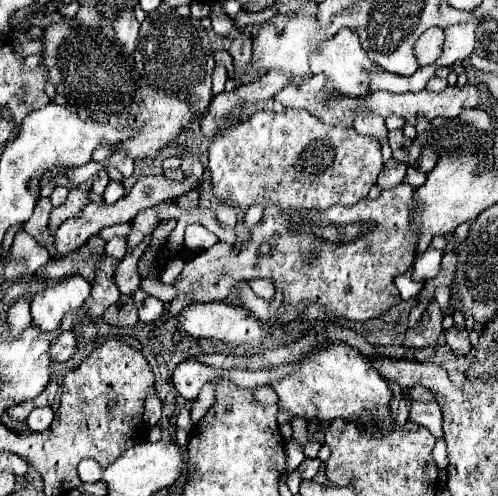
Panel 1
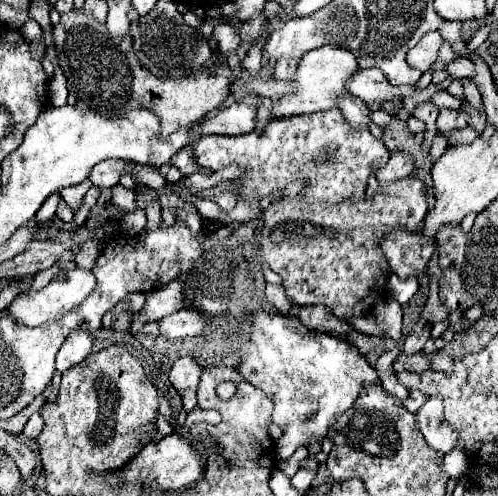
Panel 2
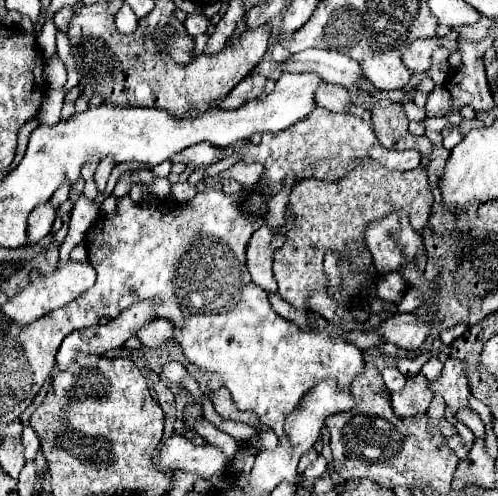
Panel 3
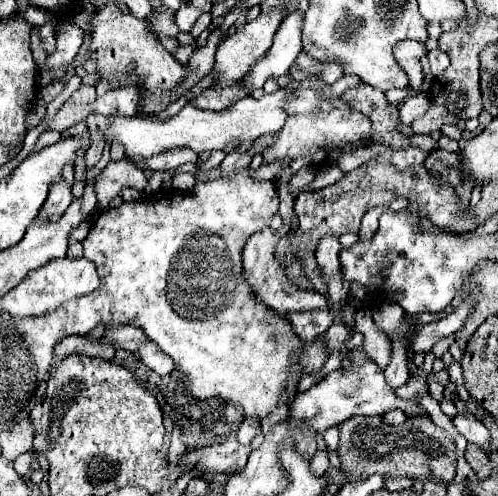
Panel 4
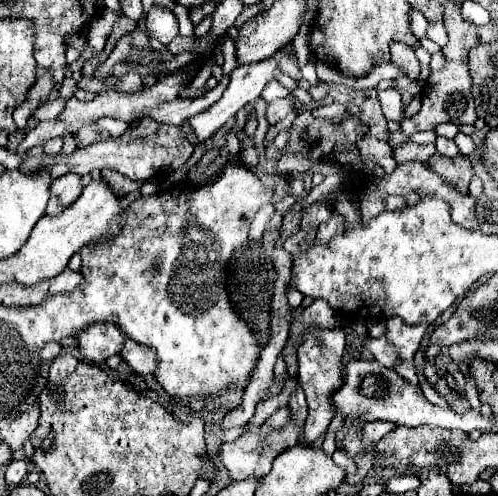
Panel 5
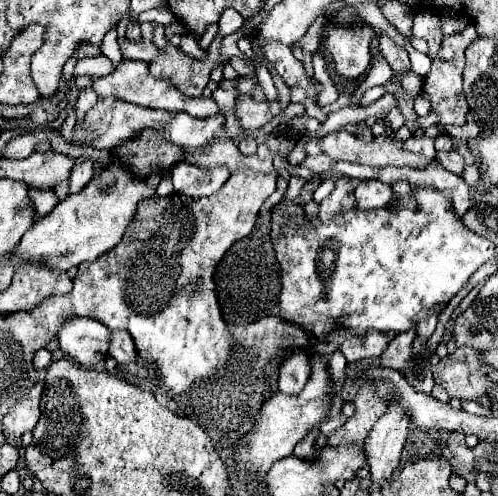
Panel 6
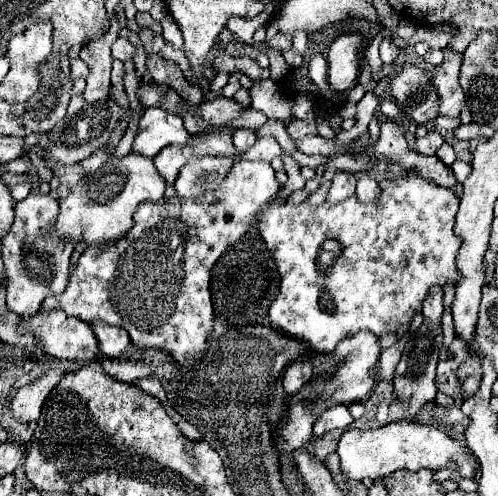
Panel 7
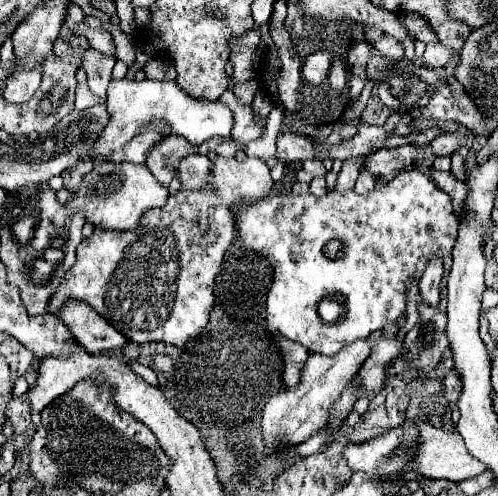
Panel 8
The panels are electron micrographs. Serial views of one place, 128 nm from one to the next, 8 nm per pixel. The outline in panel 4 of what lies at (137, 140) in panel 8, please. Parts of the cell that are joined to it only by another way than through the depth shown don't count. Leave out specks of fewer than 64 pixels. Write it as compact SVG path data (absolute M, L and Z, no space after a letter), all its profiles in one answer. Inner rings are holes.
M292 12L278 28L274 44L266 52L266 56L258 60L254 68L250 68L250 72L240 80L240 86L246 96L250 96L254 90L260 90L268 78L288 74L296 56L302 52L300 30L302 30L302 16L298 12Z

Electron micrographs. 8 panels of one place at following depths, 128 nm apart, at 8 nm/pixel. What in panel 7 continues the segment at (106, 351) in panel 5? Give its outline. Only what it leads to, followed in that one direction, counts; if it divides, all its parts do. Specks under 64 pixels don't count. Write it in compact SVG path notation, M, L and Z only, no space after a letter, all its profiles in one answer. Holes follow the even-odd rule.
M40 310L36 316L24 316L18 322L18 332L28 332L36 338L36 346L40 346L48 356L62 358L62 360L78 360L78 362L92 362L98 356L98 342L94 332L86 322L80 318L70 318L62 310Z

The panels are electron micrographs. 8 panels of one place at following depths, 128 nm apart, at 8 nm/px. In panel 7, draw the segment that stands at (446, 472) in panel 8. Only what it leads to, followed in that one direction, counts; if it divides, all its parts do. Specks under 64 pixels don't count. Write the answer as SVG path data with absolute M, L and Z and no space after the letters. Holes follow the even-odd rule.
M404 420L374 430L350 428L342 434L336 452L340 456L342 472L352 480L364 480L364 478L384 480L396 470L418 472L420 468L428 468L432 472L438 472L442 468L448 468L450 464L456 466L462 478L474 478L476 474L476 464L472 464L472 454L460 440L450 438L446 432L434 426L424 426L416 422L404 422Z

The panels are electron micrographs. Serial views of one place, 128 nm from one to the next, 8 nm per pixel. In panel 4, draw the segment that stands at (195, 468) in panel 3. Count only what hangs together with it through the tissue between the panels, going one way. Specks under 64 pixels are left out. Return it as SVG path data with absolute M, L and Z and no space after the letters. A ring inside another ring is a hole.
M230 438L224 444L214 444L184 454L182 466L186 466L188 470L194 466L202 466L206 472L240 474L244 470L250 450L250 446L244 446L236 438Z

